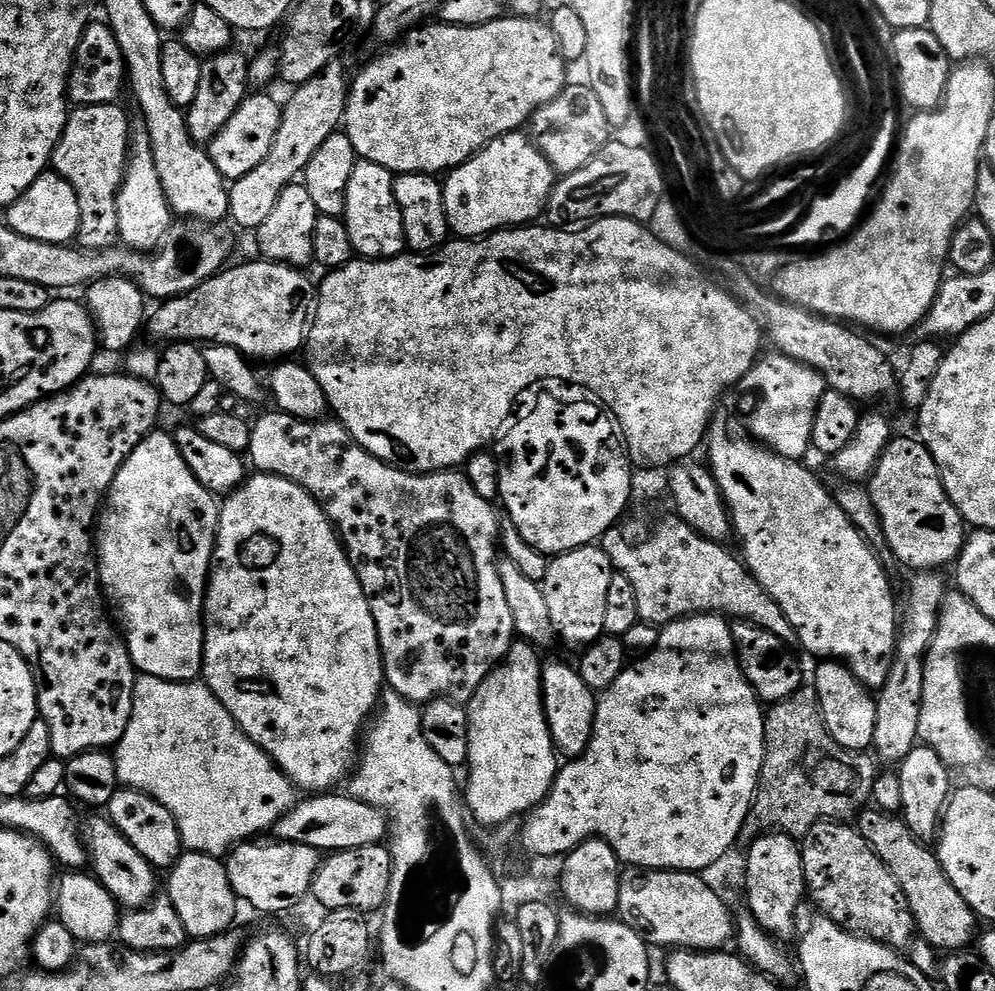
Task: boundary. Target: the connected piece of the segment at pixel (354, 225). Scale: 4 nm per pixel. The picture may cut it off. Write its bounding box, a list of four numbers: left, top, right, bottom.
[343,159,406,260]

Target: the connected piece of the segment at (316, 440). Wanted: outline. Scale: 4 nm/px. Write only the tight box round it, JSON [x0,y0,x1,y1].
[246,410,516,706]

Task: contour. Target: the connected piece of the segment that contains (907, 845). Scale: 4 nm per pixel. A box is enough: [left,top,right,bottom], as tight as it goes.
[858,810,978,950]

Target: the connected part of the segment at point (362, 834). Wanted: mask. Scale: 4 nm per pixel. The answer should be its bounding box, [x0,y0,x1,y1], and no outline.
[274,794,390,854]

